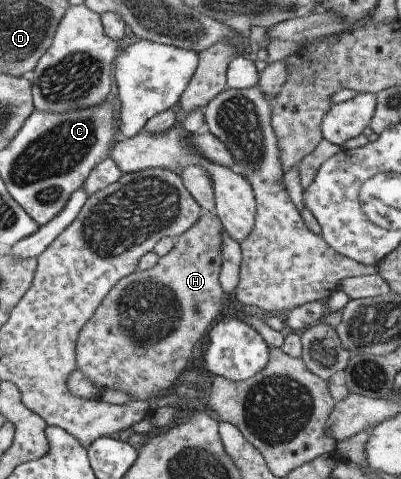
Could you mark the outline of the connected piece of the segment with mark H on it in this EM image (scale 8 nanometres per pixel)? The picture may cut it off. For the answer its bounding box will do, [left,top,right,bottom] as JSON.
[74,211,224,401]

